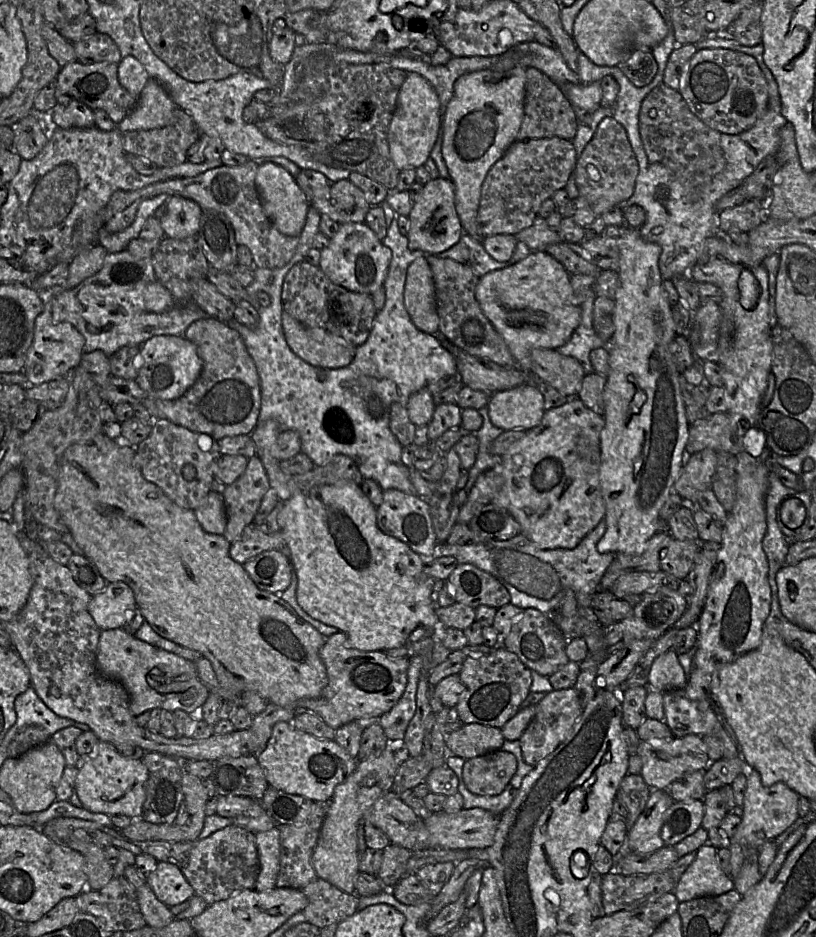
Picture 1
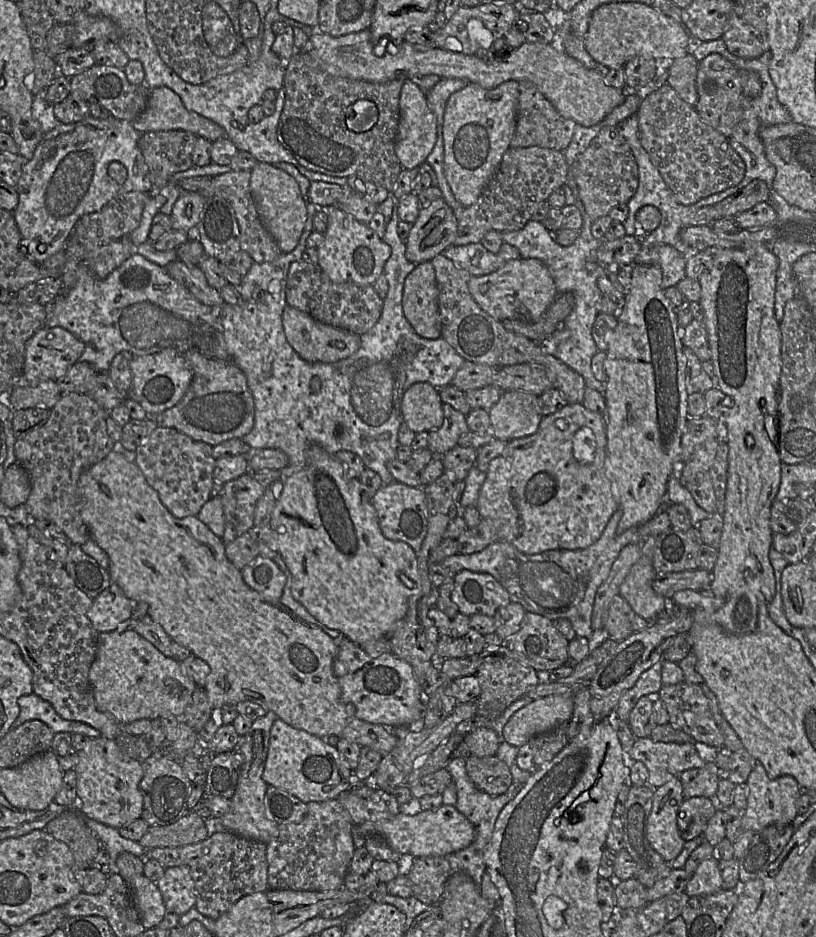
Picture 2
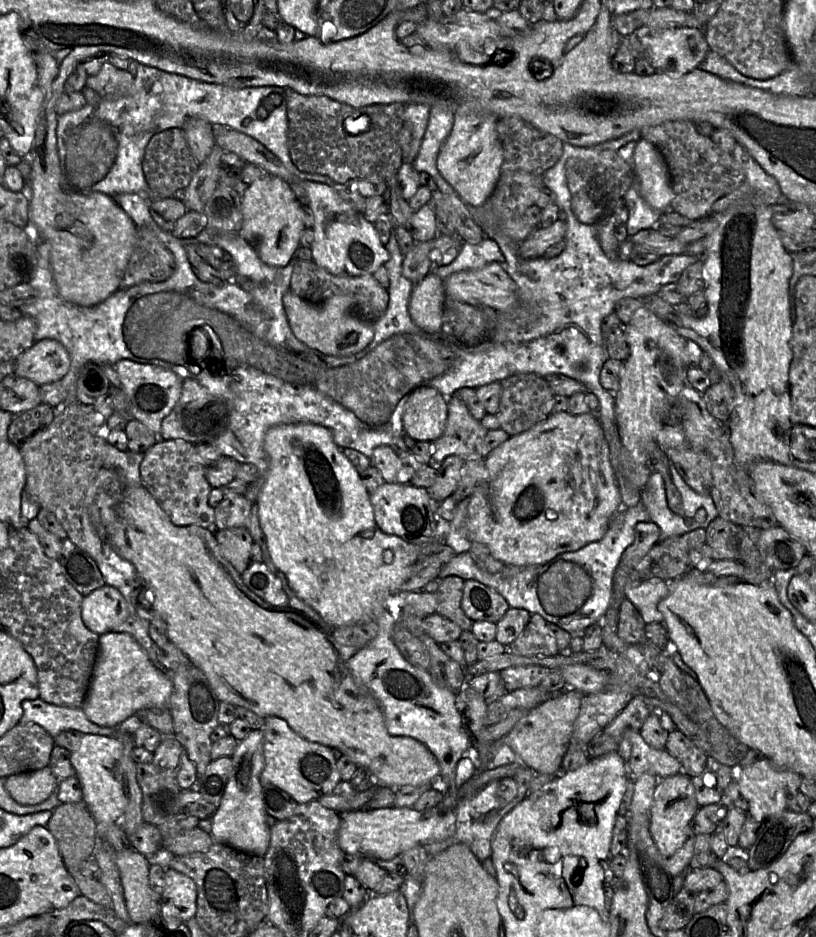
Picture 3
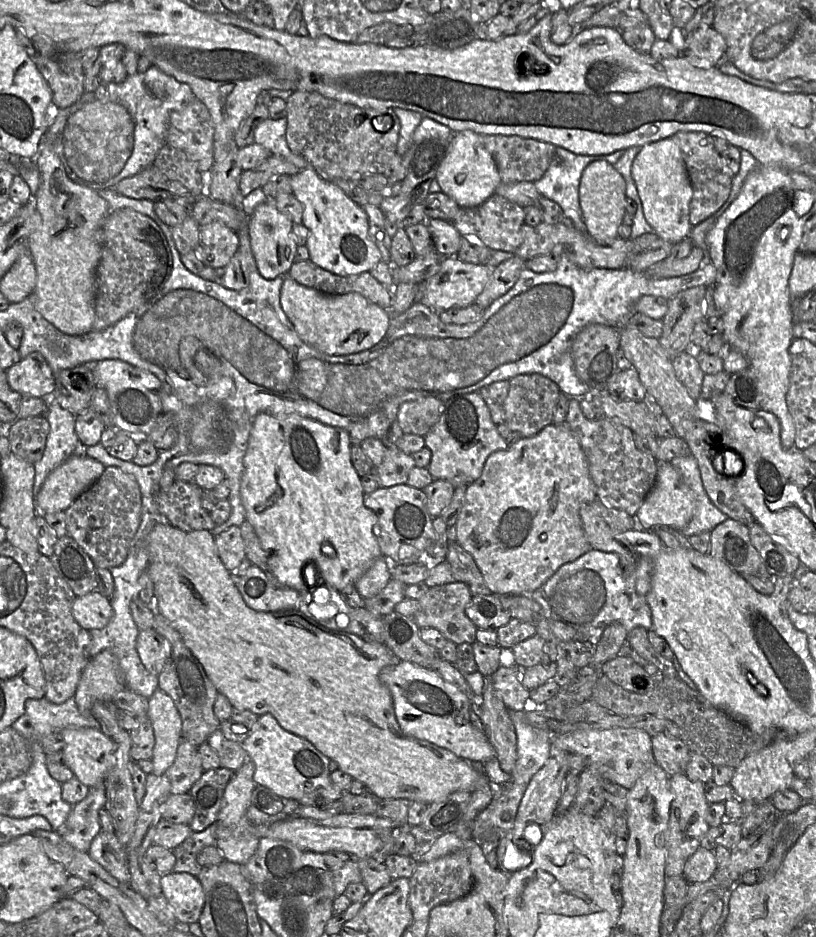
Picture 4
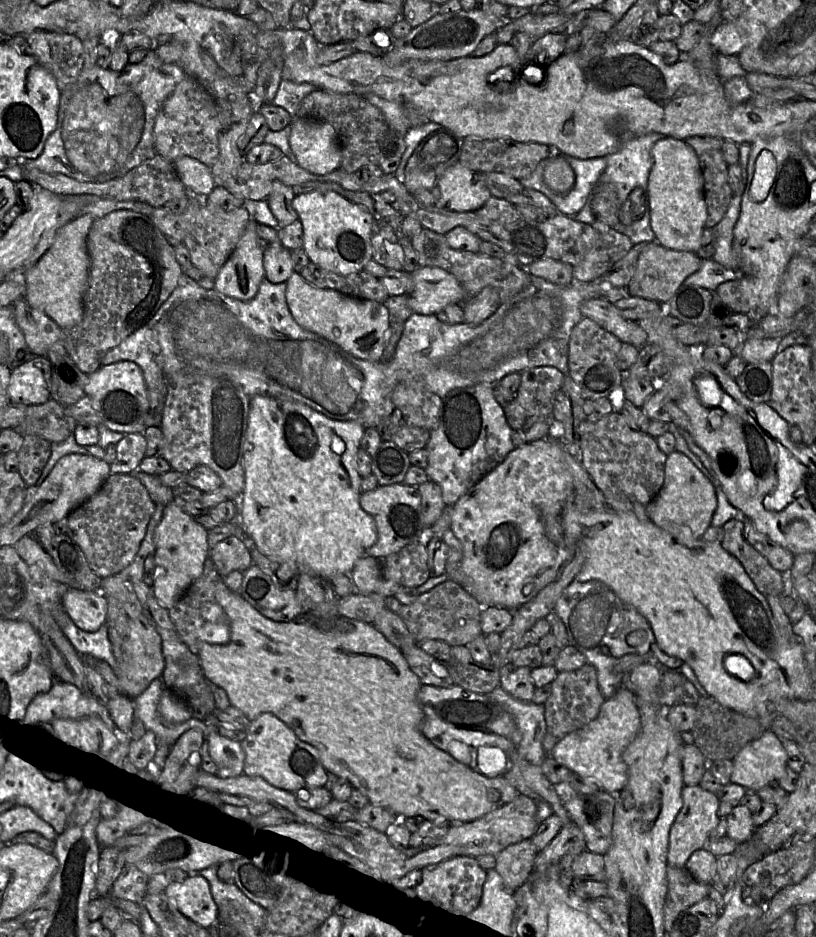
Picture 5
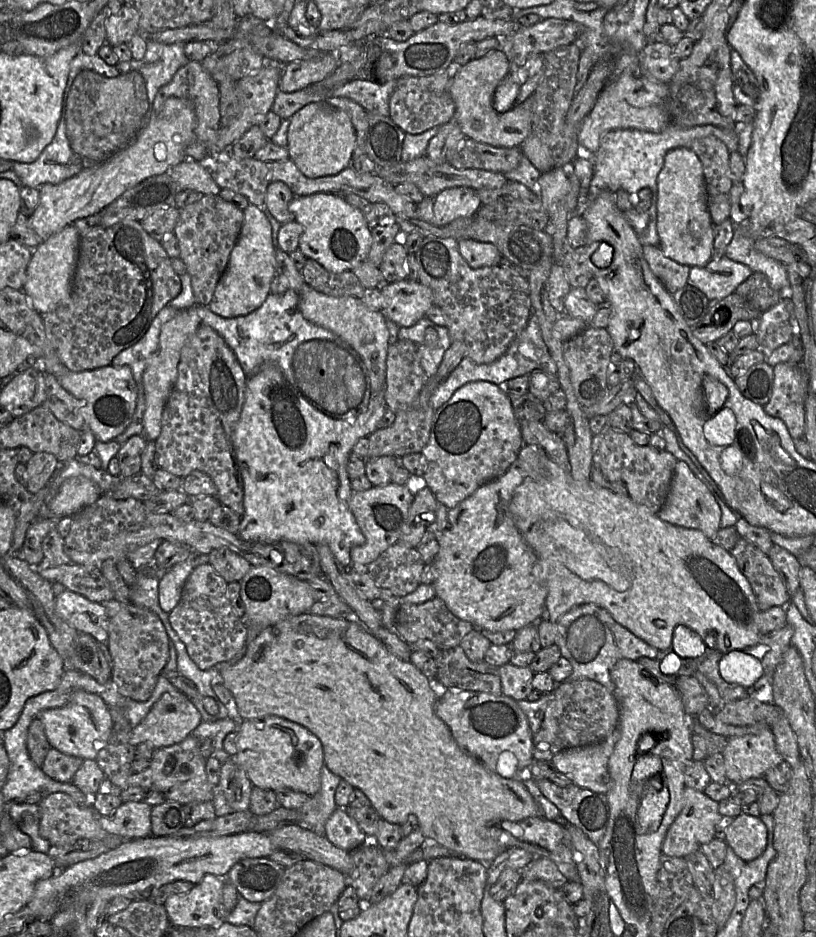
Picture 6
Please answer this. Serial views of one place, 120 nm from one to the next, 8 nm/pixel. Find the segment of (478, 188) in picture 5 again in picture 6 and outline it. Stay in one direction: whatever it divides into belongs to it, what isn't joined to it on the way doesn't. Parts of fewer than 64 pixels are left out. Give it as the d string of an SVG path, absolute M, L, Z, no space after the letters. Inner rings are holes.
M468 187L448 188L434 198L433 225L444 226L458 218L472 217L482 205L477 190Z

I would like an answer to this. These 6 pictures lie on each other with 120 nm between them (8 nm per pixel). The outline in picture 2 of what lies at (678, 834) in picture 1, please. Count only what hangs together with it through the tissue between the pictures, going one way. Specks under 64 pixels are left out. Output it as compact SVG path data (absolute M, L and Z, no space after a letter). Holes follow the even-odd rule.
M705 797L685 799L677 814L679 833L685 842L702 836L709 819L716 812L716 801Z

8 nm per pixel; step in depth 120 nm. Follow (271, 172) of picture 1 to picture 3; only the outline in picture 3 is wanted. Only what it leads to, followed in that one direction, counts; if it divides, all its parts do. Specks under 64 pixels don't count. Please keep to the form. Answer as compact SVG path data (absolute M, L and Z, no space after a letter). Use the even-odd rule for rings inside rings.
M272 175L255 180L244 192L241 212L240 236L253 246L265 264L273 267L286 266L300 247L300 236L305 228L301 204L289 183Z

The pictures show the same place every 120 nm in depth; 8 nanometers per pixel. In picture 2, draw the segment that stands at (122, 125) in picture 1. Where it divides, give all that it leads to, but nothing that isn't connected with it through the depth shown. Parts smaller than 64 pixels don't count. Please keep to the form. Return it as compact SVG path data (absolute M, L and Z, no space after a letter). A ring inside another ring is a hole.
M156 87L150 91L146 109L132 124L141 134L183 130L206 138L211 143L226 138L225 130L220 125L187 110L180 97L167 87Z

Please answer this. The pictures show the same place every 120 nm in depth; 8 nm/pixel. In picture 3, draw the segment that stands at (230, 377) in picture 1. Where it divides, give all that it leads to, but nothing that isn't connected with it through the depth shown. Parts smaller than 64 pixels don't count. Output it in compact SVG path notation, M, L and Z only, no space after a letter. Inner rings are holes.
M194 378L183 381L181 396L161 424L162 439L183 439L193 444L209 443L218 437L227 427L229 421L229 405L218 396L211 394Z

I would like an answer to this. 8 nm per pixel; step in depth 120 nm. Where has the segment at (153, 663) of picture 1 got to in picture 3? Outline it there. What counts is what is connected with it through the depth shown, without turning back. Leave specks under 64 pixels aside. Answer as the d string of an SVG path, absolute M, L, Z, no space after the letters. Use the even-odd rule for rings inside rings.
M109 632L99 636L98 654L81 709L91 722L117 729L125 719L141 709L169 708L172 691L169 672L157 669L131 635Z

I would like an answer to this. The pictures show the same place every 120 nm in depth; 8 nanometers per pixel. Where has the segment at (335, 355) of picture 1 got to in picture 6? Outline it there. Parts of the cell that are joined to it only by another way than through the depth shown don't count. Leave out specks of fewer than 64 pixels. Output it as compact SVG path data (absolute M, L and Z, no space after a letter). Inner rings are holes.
M304 285L299 292L299 309L306 320L330 330L353 347L368 369L372 393L385 392L386 360L391 344L387 319L382 310L371 309L356 297L325 295L309 285Z

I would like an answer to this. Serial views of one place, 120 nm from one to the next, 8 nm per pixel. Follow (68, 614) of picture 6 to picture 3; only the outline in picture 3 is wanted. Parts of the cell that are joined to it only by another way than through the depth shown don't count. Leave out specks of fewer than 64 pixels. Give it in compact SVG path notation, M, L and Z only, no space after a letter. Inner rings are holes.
M105 584L82 600L82 621L97 635L114 631L115 627L121 625L127 616L127 603L115 587Z

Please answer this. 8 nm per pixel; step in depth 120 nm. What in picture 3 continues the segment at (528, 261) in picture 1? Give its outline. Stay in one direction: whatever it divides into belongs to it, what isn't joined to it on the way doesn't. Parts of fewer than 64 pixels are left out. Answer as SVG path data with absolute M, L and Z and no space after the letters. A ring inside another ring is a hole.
M491 262L476 270L465 270L452 273L444 280L446 295L474 305L476 307L491 307L498 313L511 308L517 300L517 286L499 262Z

